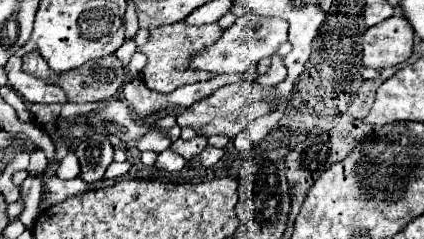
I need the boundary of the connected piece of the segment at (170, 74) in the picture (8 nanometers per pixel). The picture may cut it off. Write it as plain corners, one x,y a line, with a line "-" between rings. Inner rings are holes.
178,22
178,24
150,30
148,42
138,48
138,52
142,52
148,58
144,68
144,84
154,92
168,94
184,84
210,80
212,74
206,74
204,70
190,70
190,58
198,50
204,50
206,46
210,46
210,42
216,42
220,36
222,36
222,28
216,22
204,24
204,26
190,26
186,22

